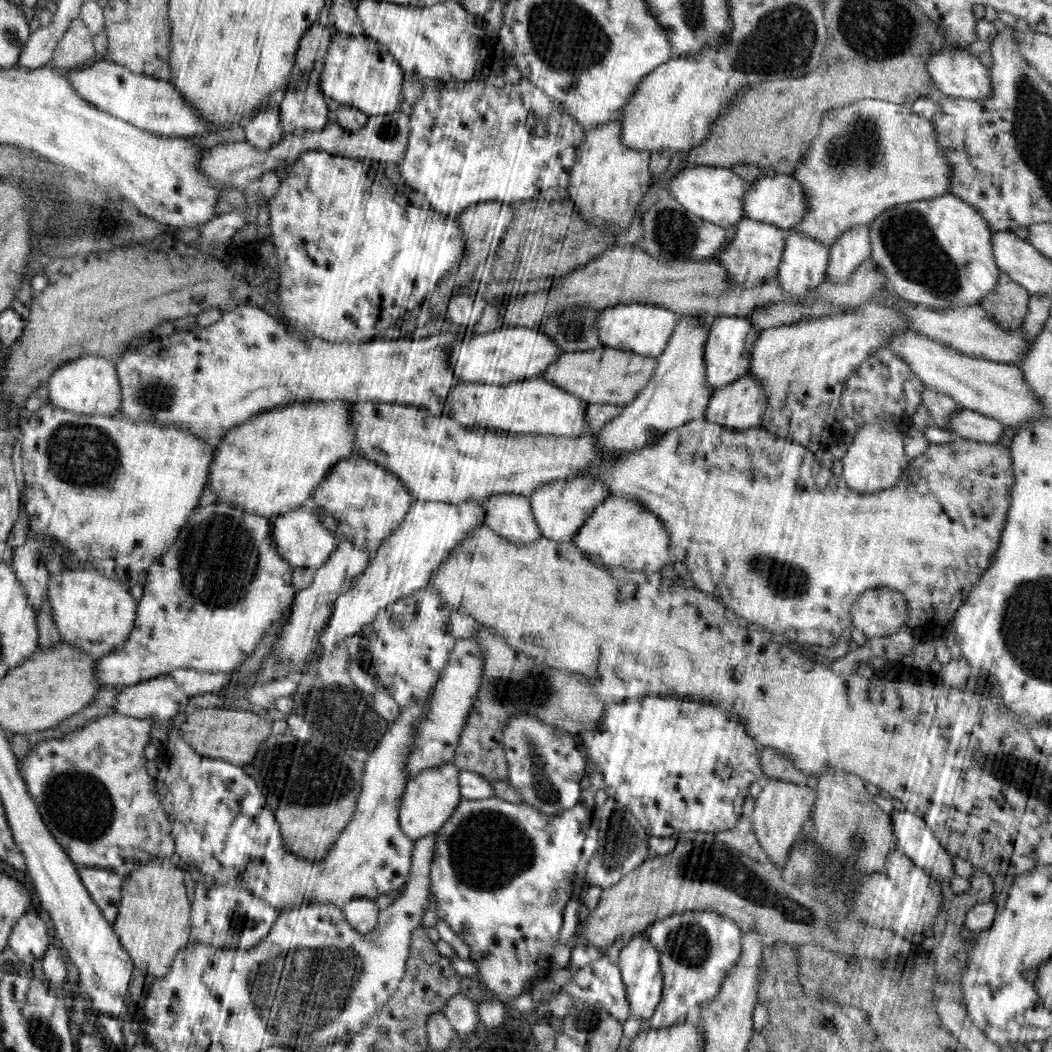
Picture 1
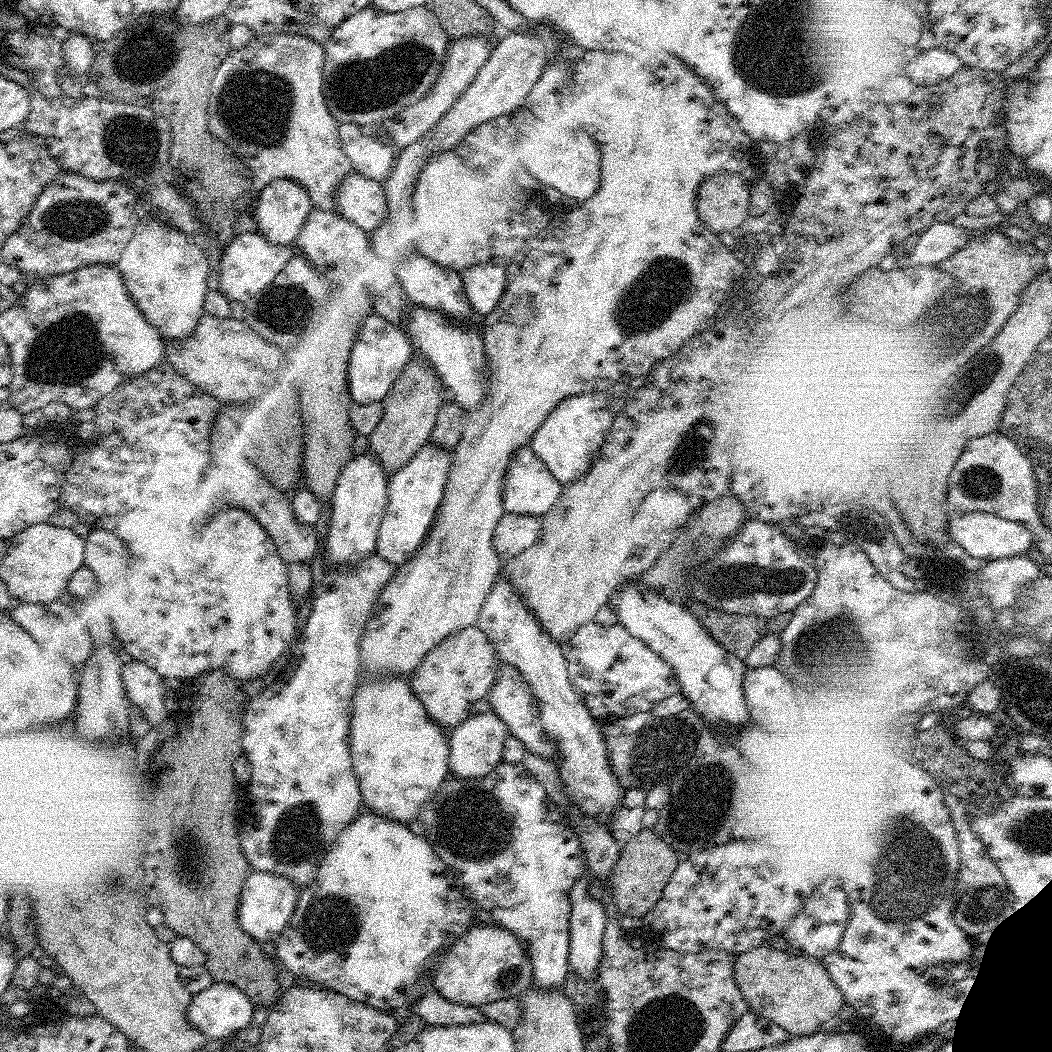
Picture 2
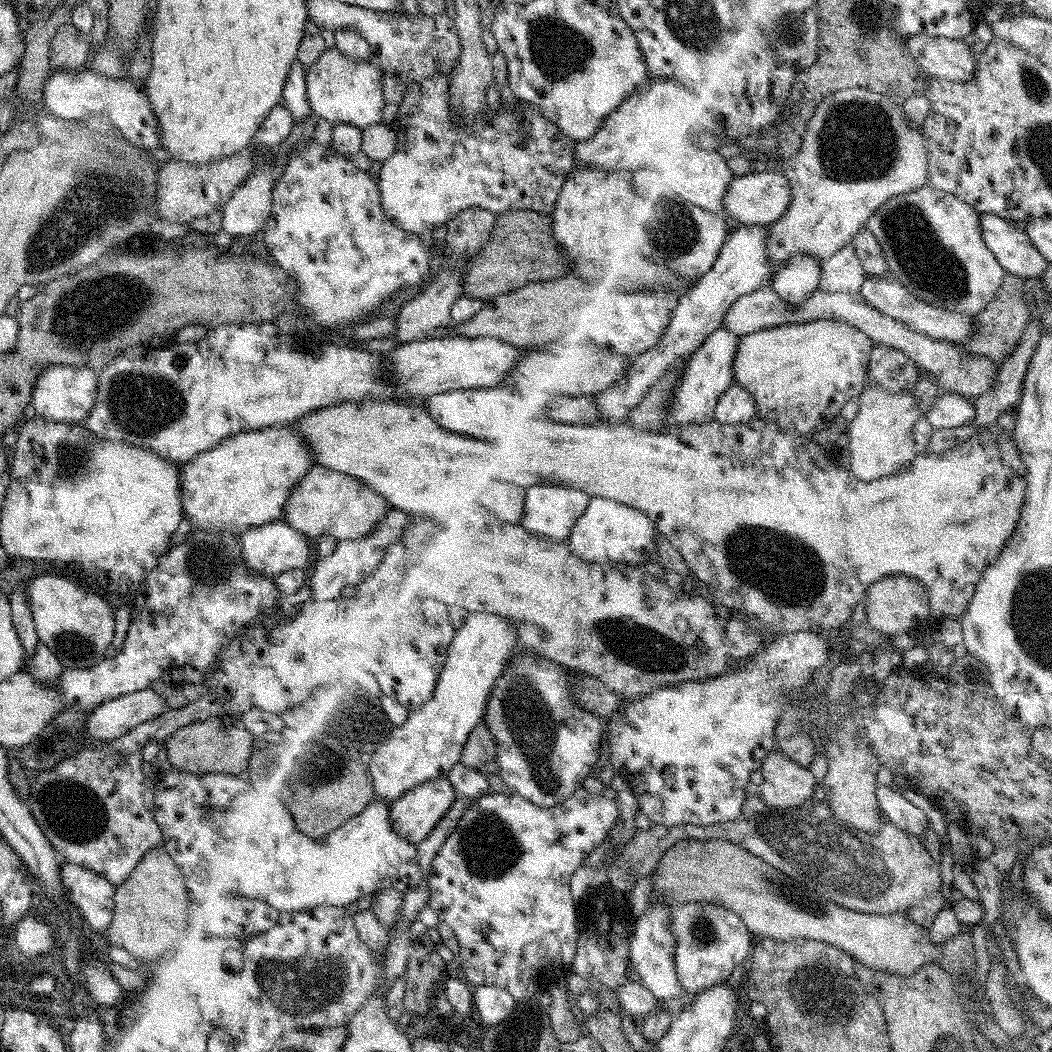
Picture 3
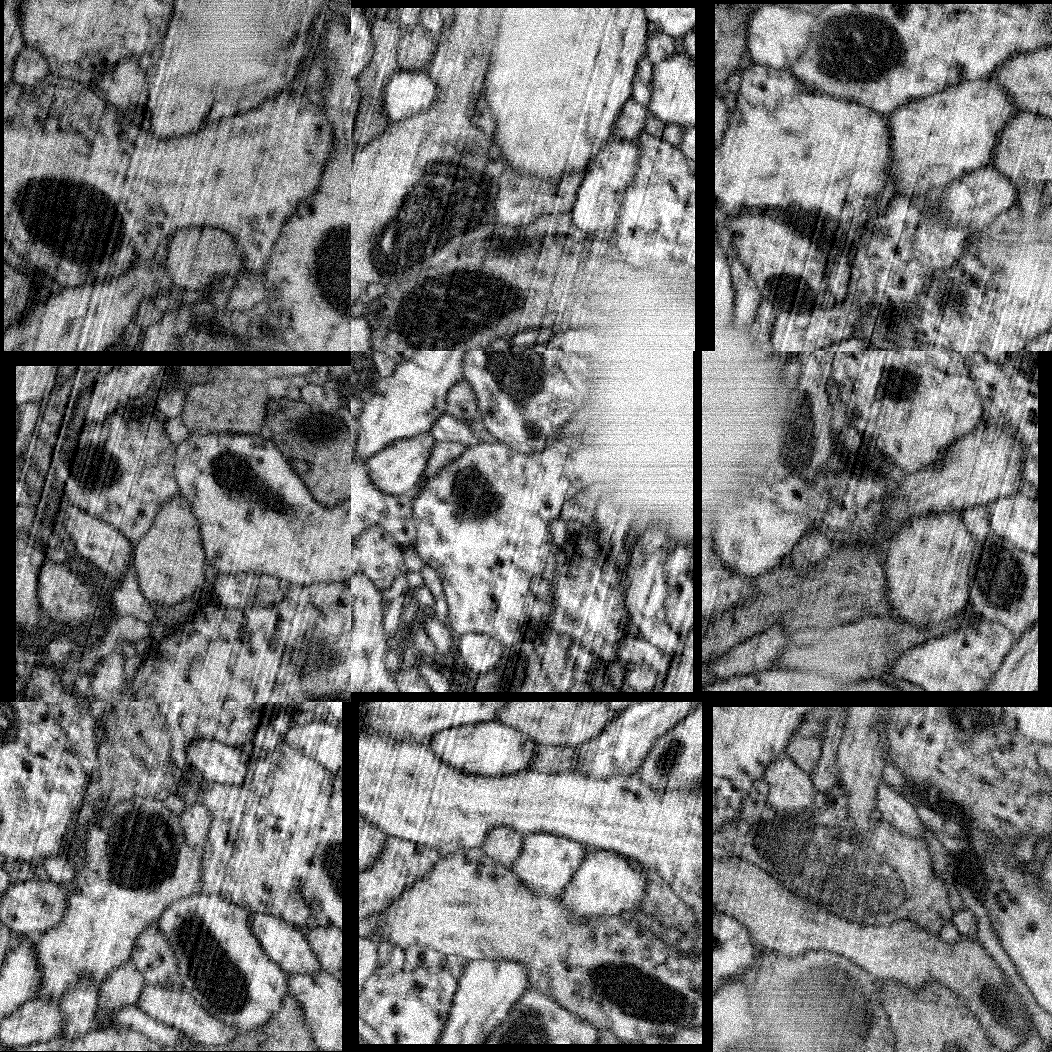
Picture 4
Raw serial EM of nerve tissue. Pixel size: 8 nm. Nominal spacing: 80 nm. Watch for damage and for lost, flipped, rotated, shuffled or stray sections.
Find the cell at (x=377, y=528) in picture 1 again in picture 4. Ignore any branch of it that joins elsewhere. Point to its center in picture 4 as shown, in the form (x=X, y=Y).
(x=1036, y=150)

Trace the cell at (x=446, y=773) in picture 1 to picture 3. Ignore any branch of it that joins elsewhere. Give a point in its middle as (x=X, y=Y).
(x=415, y=817)

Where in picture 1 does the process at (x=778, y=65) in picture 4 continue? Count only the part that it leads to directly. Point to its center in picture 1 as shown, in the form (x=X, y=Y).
(x=91, y=385)

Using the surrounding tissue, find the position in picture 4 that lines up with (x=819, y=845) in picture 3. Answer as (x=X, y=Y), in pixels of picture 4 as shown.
(x=825, y=857)

